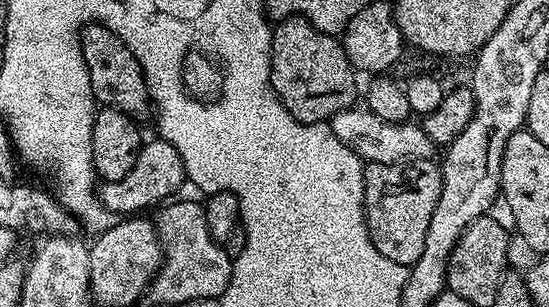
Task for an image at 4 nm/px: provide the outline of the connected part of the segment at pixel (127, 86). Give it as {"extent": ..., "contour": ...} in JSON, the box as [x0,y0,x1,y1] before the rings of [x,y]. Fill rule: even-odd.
{"extent":[79,23,150,117],"contour":[[[88,23],[80,30],[79,45],[88,70],[88,89],[91,98],[97,99],[97,104],[113,107],[133,117],[141,117],[147,111],[149,114],[150,100],[145,89],[144,75],[134,53],[130,53],[130,49],[118,36],[110,33],[110,29],[101,23]]]}

